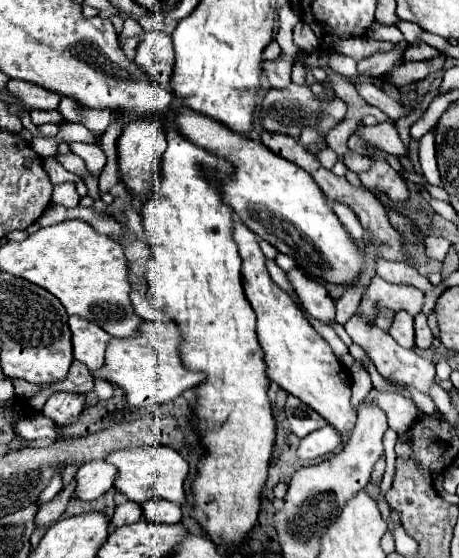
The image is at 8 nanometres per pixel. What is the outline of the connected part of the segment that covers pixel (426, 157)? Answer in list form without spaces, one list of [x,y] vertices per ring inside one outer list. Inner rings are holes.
[[[432,130],[420,139],[418,154],[421,172],[426,176],[426,180],[432,186],[440,186],[440,172],[436,166],[436,148],[434,148],[434,132]]]

